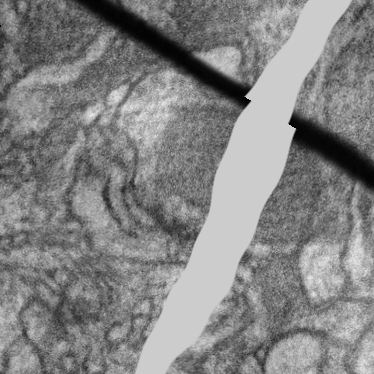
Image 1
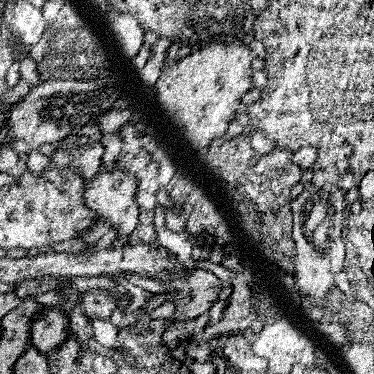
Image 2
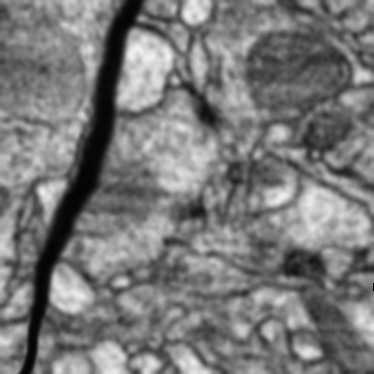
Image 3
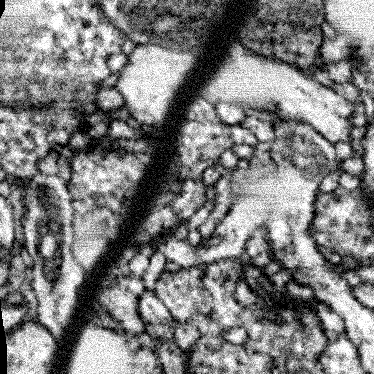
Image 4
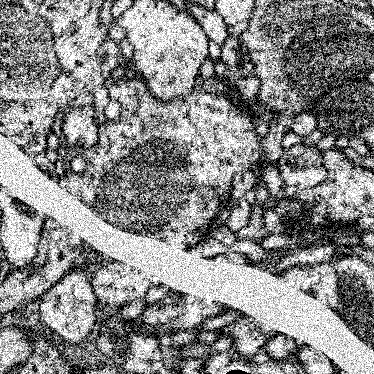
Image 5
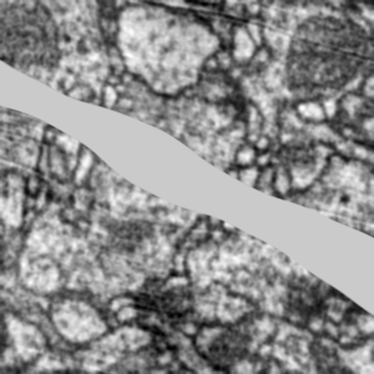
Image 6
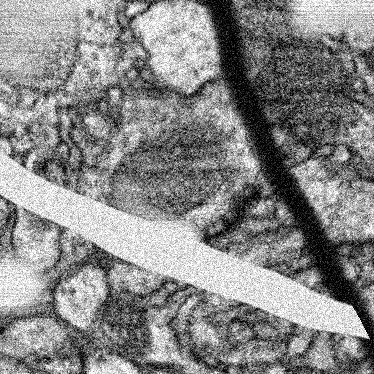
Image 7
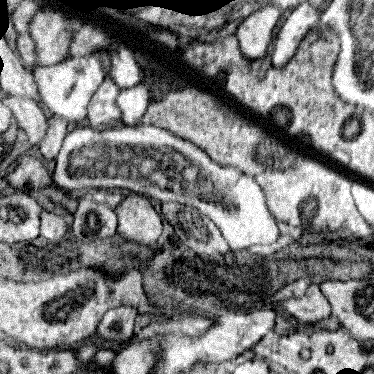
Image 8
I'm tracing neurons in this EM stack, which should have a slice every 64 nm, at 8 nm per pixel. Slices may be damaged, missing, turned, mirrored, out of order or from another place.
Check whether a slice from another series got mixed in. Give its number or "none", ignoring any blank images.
8

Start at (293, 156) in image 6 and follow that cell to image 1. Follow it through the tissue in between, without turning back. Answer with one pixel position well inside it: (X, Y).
(85, 196)

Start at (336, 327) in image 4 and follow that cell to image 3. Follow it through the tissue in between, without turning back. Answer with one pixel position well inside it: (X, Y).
(306, 347)

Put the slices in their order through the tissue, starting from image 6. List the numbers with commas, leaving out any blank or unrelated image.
6, 3, 5, 7, 2, 1, 4

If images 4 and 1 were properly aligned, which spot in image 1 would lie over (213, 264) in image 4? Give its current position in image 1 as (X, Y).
(125, 263)

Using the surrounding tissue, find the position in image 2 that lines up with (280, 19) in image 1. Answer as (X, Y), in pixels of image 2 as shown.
(287, 21)

